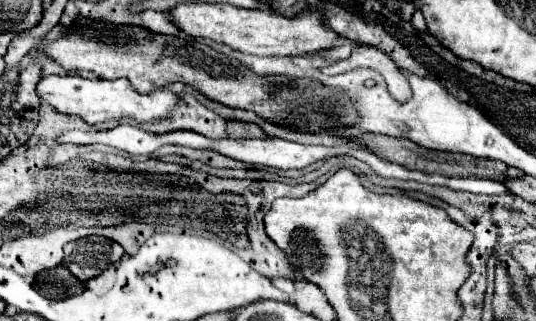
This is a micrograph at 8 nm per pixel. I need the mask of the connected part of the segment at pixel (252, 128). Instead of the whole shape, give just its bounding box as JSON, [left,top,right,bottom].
[226,121,266,139]

